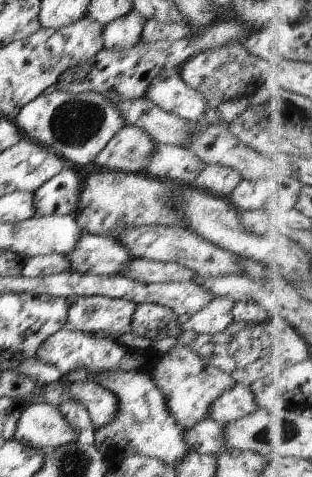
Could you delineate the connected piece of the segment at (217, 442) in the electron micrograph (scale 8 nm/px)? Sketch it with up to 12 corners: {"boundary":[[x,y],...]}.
{"boundary":[[205,417],[184,429],[189,450],[216,457],[222,424]]}

